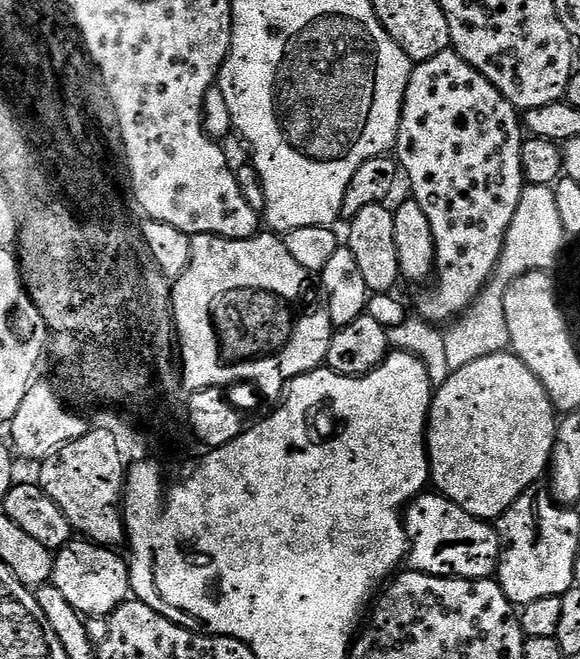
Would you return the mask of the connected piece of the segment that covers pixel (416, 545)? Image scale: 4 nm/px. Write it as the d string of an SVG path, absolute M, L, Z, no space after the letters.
M435 490L417 496L407 505L403 518L410 545L411 571L425 572L431 576L455 576L458 580L487 580L497 575L500 567L500 534L489 521L480 520L474 514L466 514L462 506L450 502Z

